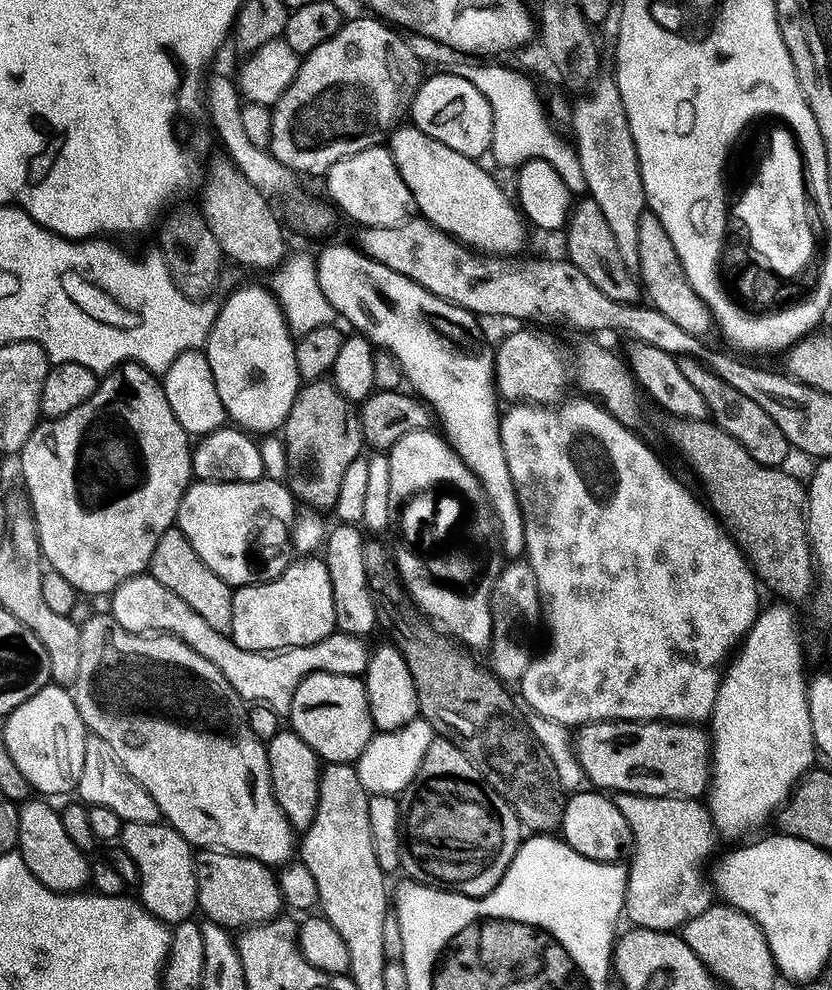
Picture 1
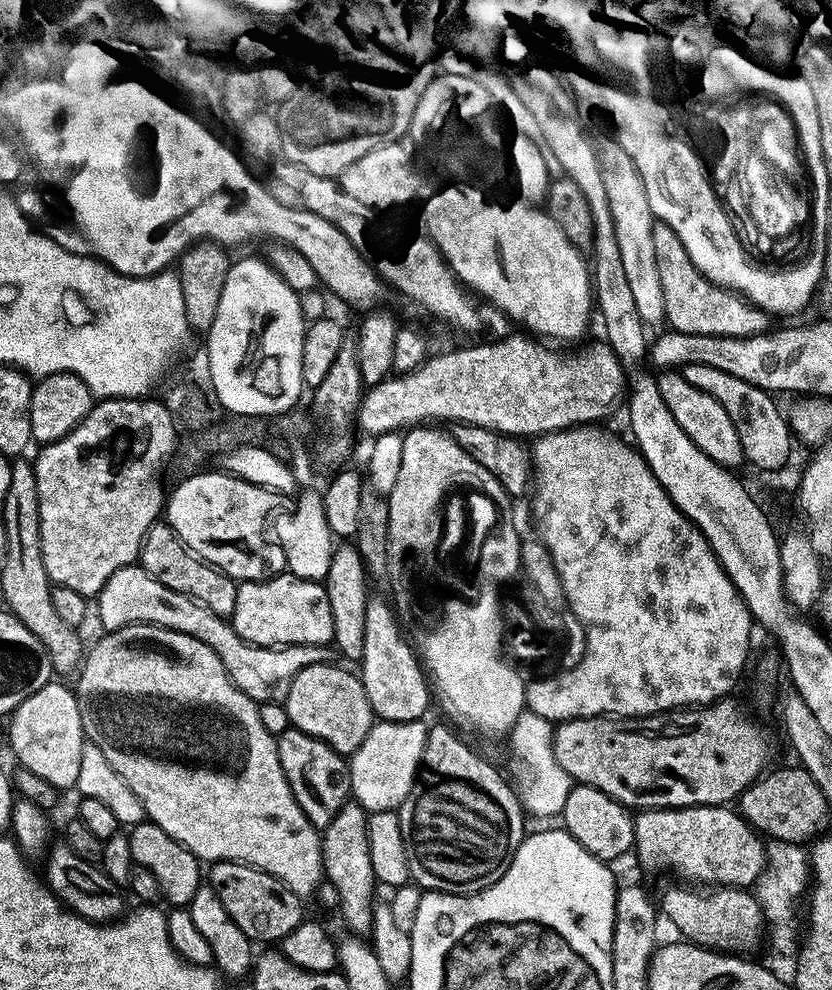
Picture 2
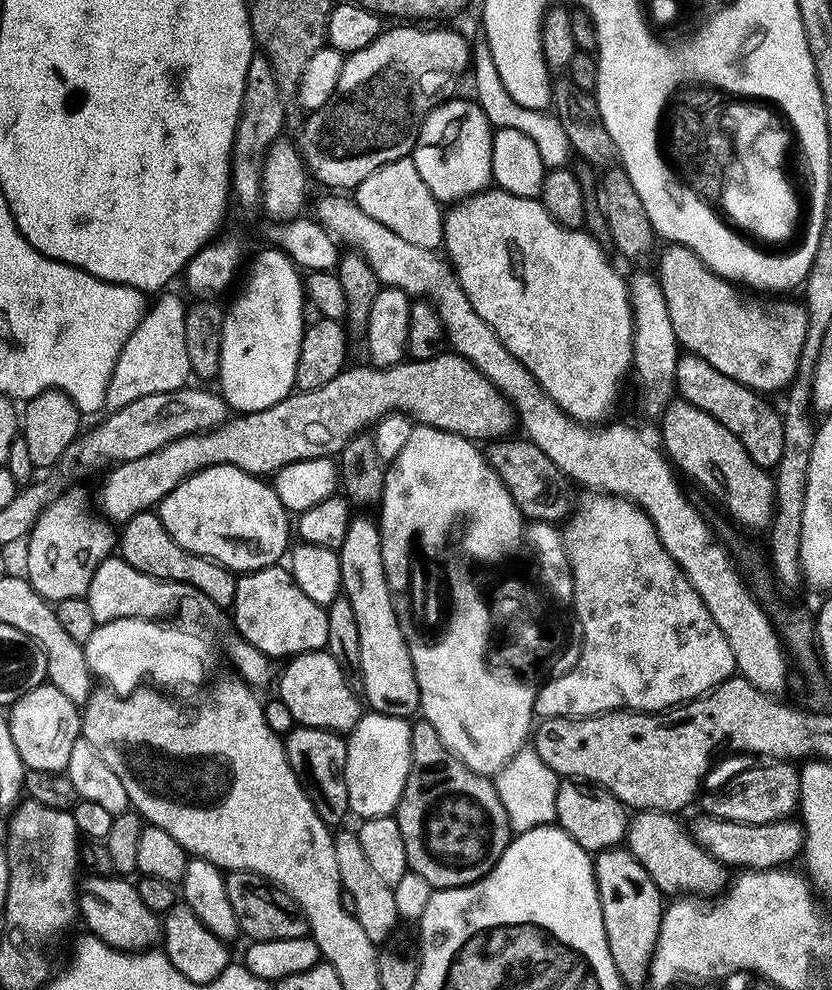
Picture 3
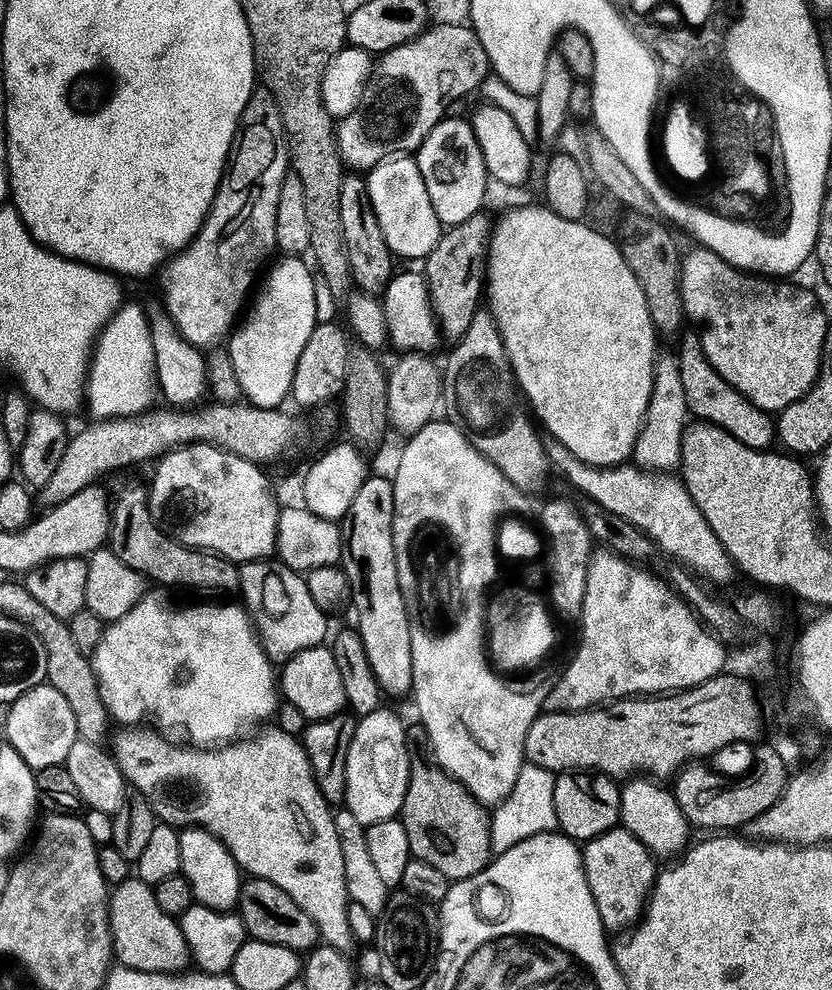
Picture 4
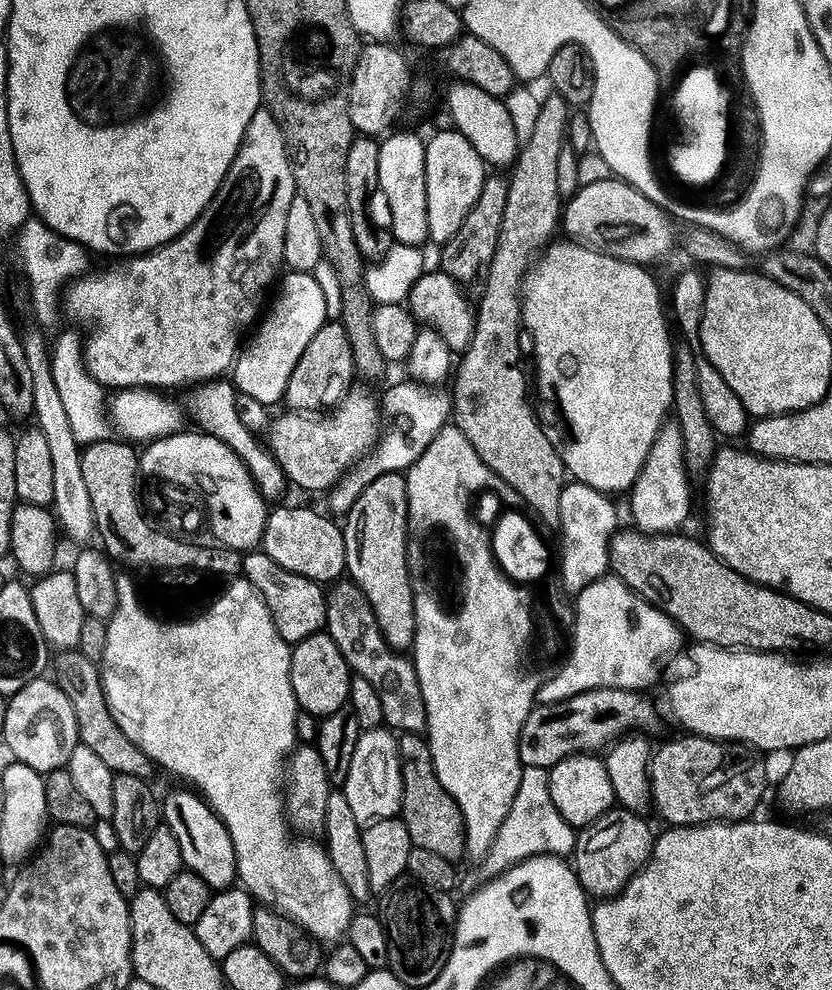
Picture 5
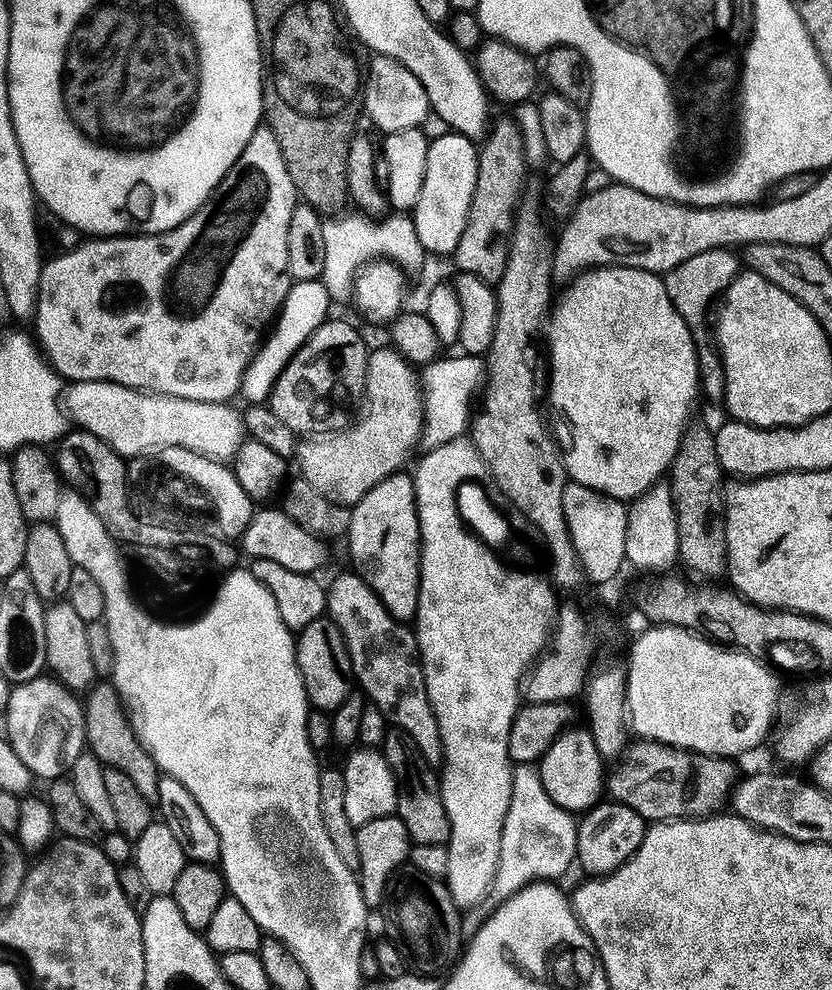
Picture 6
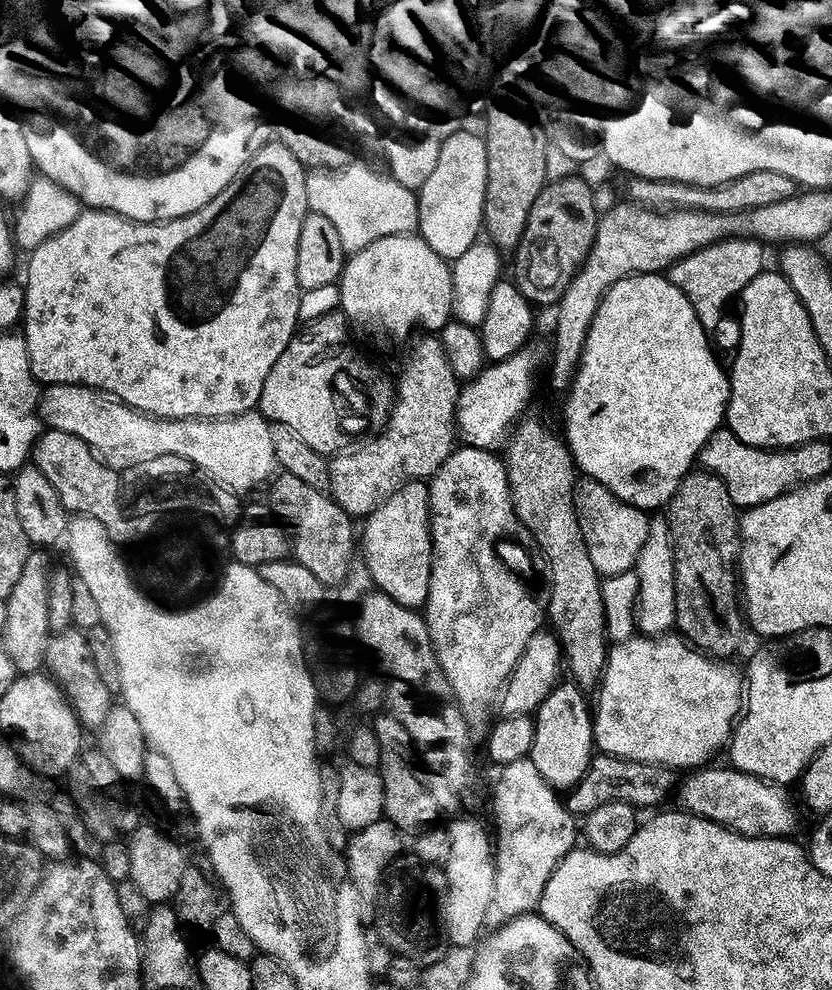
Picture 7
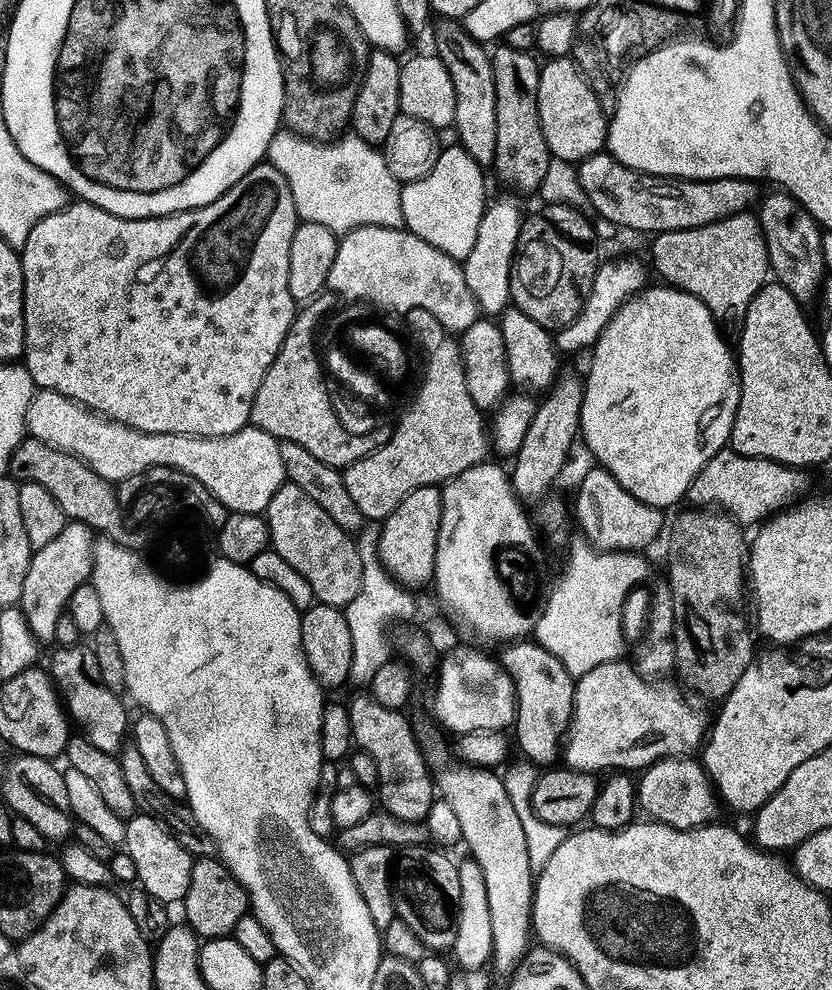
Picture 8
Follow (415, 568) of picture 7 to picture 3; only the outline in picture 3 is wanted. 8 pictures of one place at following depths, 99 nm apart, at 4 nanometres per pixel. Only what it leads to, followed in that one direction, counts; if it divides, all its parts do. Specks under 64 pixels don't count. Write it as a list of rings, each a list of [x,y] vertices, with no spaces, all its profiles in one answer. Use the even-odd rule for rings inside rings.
[[[368,514],[360,515],[364,516],[353,515],[349,519],[348,533],[338,549],[342,592],[350,606],[354,606],[354,619],[358,621],[358,647],[362,649],[362,682],[359,687],[371,711],[412,718],[420,712],[418,678],[408,640],[394,614],[394,602],[390,602],[390,586],[386,586],[386,570],[382,566],[380,526]]]

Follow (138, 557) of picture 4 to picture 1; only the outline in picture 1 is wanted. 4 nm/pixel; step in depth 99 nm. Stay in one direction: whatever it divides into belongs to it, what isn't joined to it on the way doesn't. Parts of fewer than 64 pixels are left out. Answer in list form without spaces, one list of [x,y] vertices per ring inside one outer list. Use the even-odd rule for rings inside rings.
[[[178,526],[168,528],[166,534],[162,534],[152,555],[150,574],[158,582],[162,582],[162,586],[166,586],[166,590],[170,590],[170,594],[178,594],[178,598],[182,598],[182,602],[186,602],[186,606],[190,606],[190,610],[195,610],[213,630],[218,630],[218,634],[232,635],[233,585],[218,578],[218,574],[214,574],[214,570],[210,570],[210,566],[206,566],[206,562],[202,562],[202,558],[198,558],[198,550],[194,550],[194,546],[184,537]]]

